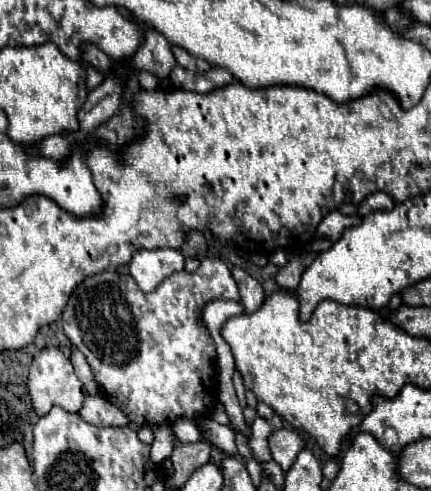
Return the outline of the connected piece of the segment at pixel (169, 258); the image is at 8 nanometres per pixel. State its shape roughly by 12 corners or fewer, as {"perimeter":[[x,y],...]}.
{"perimeter":[[136,250],[130,276],[142,292],[184,270],[180,250]]}

